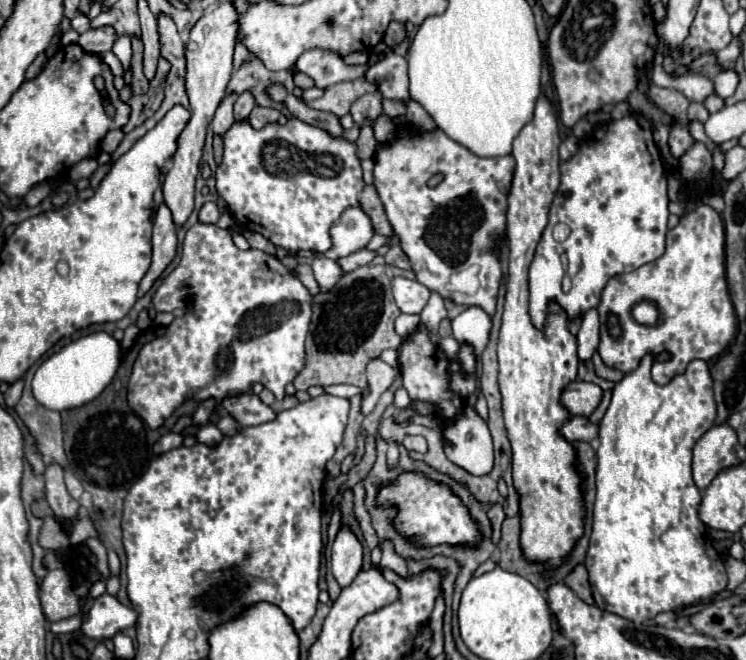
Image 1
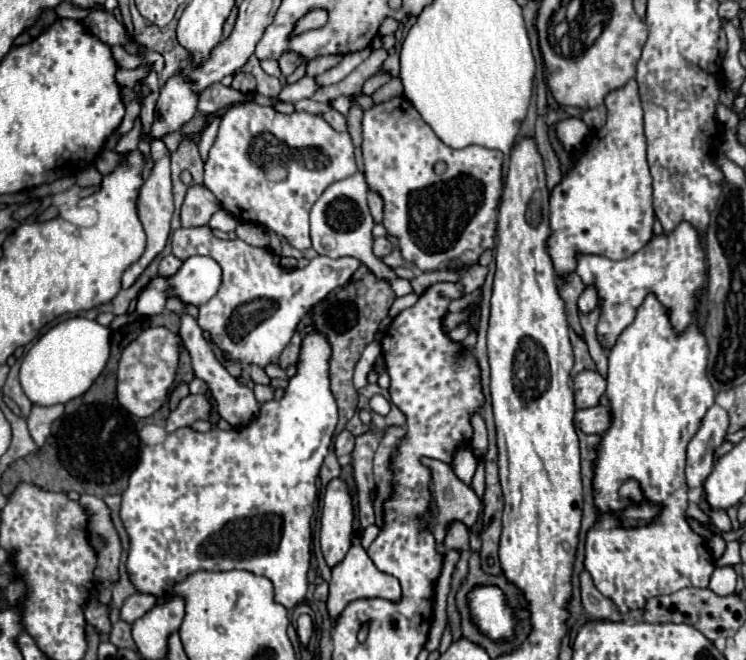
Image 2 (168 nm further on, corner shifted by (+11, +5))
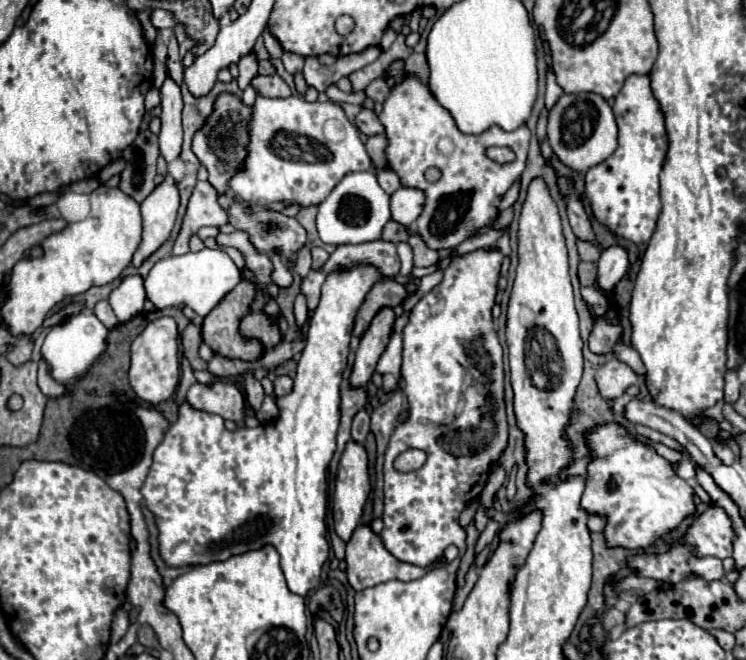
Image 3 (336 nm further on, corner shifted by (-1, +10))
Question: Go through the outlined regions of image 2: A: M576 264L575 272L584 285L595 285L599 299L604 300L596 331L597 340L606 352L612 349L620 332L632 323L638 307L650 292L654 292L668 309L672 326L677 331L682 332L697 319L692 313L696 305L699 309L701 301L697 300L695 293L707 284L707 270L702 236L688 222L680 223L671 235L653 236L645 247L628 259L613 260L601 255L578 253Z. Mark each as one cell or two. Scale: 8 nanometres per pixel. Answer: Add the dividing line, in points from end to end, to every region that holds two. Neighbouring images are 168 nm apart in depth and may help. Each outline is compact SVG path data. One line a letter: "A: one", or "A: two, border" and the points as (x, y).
A: one

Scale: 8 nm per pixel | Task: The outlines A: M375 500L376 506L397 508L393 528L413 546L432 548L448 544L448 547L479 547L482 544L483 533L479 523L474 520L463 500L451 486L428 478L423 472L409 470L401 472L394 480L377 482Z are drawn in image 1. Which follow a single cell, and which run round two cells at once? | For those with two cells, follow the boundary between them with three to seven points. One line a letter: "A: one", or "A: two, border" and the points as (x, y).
A: one

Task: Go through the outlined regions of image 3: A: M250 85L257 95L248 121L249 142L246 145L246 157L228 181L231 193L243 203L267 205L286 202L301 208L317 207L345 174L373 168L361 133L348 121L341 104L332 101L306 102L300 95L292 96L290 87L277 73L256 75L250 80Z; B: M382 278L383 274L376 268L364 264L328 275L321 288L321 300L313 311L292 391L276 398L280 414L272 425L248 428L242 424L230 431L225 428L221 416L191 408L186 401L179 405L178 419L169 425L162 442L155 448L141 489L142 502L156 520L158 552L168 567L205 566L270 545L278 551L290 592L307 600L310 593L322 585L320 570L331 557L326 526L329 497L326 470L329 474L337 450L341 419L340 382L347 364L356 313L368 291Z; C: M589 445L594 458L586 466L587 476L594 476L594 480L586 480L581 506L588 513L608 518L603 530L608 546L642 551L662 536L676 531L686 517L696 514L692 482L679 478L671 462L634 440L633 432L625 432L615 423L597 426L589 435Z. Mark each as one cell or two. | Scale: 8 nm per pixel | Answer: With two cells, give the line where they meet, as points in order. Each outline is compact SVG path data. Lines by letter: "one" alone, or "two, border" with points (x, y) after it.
A: two, border (257, 95), (268, 97), (286, 97), (290, 95)
B: one
C: one

